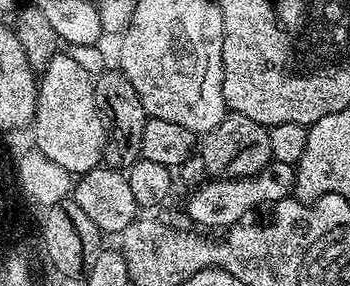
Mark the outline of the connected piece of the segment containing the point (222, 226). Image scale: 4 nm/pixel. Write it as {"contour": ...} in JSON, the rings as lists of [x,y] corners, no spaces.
{"contour":[[[272,160],[256,177],[228,177],[226,179],[208,179],[194,190],[187,201],[187,213],[199,226],[207,231],[226,230],[244,220],[246,213],[254,211],[258,205],[274,206],[276,201],[284,201],[295,192],[296,166]]]}

